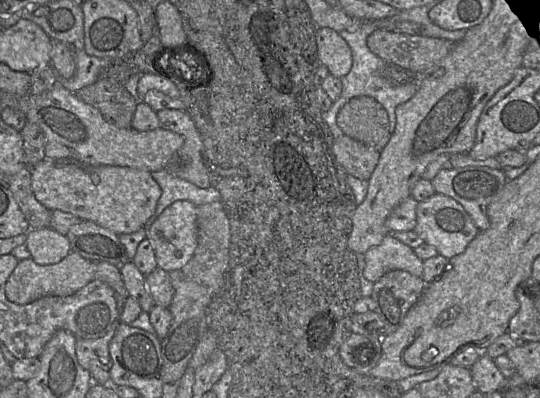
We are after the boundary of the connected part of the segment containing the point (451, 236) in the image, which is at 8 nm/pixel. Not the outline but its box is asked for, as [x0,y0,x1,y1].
[413,193,479,259]

